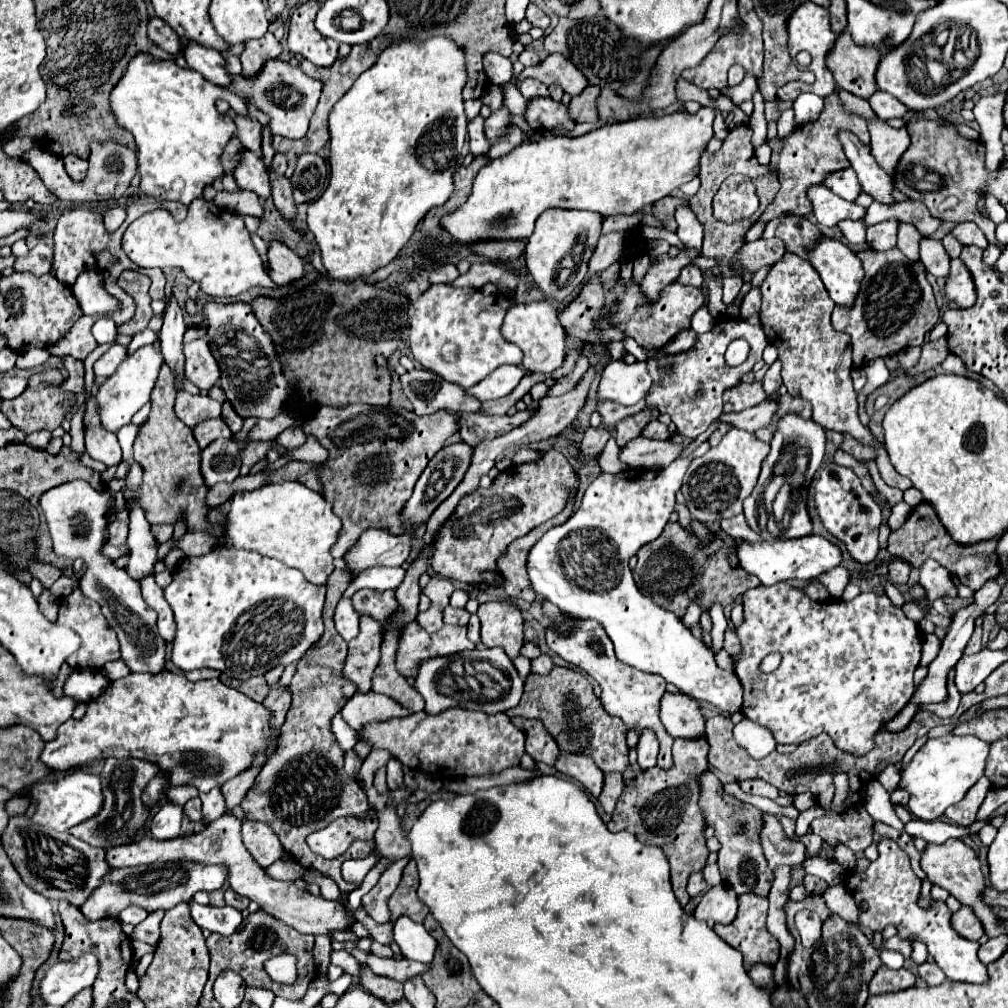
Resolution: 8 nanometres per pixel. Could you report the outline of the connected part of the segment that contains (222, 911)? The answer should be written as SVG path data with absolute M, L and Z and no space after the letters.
M191 903L191 917L201 929L209 929L211 933L231 935L241 925L243 917L235 907L213 907L213 905L197 905Z

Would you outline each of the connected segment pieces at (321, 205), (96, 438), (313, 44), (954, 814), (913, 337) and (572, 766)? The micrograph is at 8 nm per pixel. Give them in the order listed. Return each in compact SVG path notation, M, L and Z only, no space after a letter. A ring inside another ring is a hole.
M431 37L427 41L403 41L385 49L375 65L367 69L331 109L329 187L319 199L311 201L307 209L307 225L315 235L329 277L351 283L389 265L407 245L423 217L433 207L441 207L449 201L455 191L453 175L467 138L467 119L461 99L463 85L463 49L451 39Z
M93 397L87 403L83 425L87 431L87 435L85 435L87 453L105 465L117 465L121 461L121 445L113 433L101 429L99 419L95 415L95 399Z
M317 1L301 3L291 19L289 19L289 31L287 31L287 45L291 53L299 53L311 63L319 67L329 67L337 59L337 41L331 41L329 37L323 37L315 29L315 13L319 11Z
M981 777L981 781L977 781L967 795L963 797L963 801L947 807L945 817L955 823L955 825L973 825L975 823L975 813L979 809L979 805L983 803L983 797L987 795L987 791L991 789L991 781L987 781L987 777Z
M897 247L889 251L865 249L857 251L857 255L865 269L863 289L851 309L835 305L831 321L835 329L851 335L853 367L863 367L871 359L895 355L911 345L923 345L927 333L939 321L939 309L921 261L907 259Z
M561 753L555 763L555 769L571 779L577 779L593 797L599 797L603 789L603 771L597 769L591 757Z

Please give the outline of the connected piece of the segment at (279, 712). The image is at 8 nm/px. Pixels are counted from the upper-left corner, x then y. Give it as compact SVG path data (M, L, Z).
M275 685L269 689L269 695L265 697L263 705L267 709L271 709L273 717L271 717L271 725L275 729L281 729L283 721L285 721L285 713L291 705L291 691L289 691L289 685L287 687L281 687L281 685Z

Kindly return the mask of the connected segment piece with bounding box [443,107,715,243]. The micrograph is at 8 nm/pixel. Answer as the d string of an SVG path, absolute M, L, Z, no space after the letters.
M703 107L695 115L683 109L661 117L603 125L581 137L547 137L537 143L521 143L511 153L489 161L477 173L469 199L443 219L443 229L455 241L475 243L483 239L527 239L533 233L537 217L549 207L587 209L605 217L619 213L631 215L697 177L699 159L713 139L713 117L713 107Z

